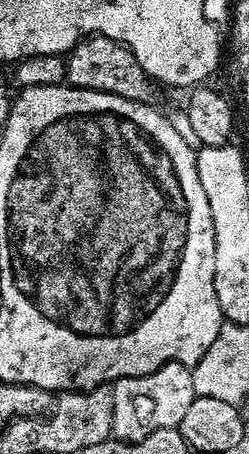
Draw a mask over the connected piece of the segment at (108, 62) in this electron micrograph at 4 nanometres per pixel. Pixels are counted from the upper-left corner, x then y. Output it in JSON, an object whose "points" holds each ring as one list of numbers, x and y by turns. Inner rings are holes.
{"points":[[97,34,87,36,79,40,77,46,70,49,65,60,65,83,71,88,87,88,95,94,119,96,129,100,131,104,153,105,155,103,154,99,158,96,157,90,159,91,155,81,151,80,148,73,140,66,140,62,134,59,129,48,117,44,112,38],[130,80,132,82,128,85]]}

